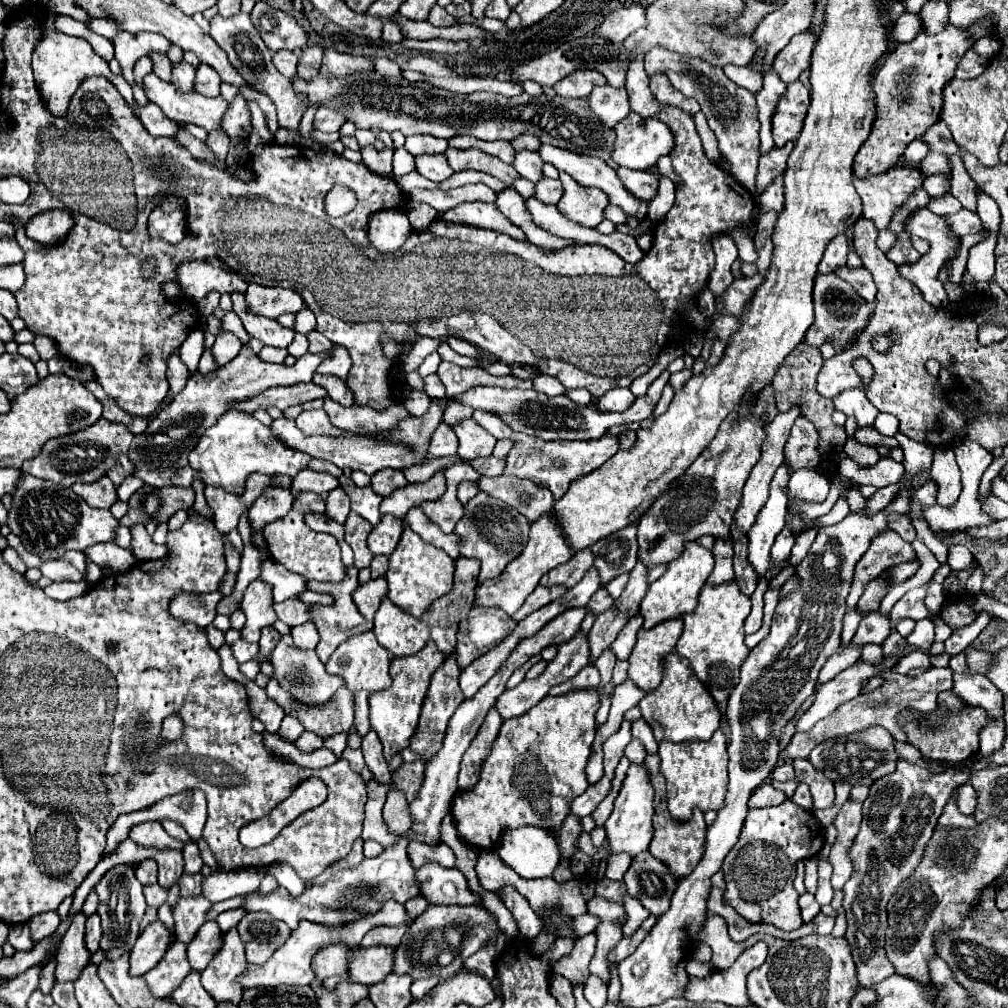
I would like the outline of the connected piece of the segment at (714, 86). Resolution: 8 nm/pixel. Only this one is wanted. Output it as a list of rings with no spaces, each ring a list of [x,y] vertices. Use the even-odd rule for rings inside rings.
[[[651,47],[645,57],[647,75],[667,75],[671,85],[679,89],[683,95],[697,99],[703,115],[707,117],[709,127],[717,135],[721,155],[731,163],[731,175],[743,185],[749,193],[757,193],[755,177],[759,163],[759,119],[757,119],[757,103],[755,95],[741,85],[735,85],[729,77],[725,77],[721,67],[707,65],[707,61],[699,61],[699,57],[679,57],[679,53],[671,53],[663,47]]]

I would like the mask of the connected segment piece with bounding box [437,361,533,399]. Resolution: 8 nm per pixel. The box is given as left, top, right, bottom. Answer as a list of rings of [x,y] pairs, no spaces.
[[[441,361],[437,375],[441,377],[445,389],[447,389],[447,399],[465,393],[467,389],[475,387],[475,385],[497,385],[497,387],[521,387],[521,389],[531,389],[533,383],[531,381],[523,381],[517,379],[513,375],[505,375],[505,377],[495,377],[491,373],[487,373],[481,367],[467,367],[461,369],[449,361]]]

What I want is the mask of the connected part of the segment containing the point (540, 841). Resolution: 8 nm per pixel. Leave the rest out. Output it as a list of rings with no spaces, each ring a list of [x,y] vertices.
[[[535,825],[507,829],[497,846],[505,864],[525,879],[551,877],[559,865],[559,849],[553,835]]]

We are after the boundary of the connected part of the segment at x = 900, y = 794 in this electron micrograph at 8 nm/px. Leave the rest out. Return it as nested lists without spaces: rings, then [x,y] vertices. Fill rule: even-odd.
[[[899,759],[893,773],[875,781],[869,787],[869,797],[863,801],[861,831],[849,847],[853,875],[843,887],[843,907],[847,913],[845,939],[849,941],[853,959],[857,963],[857,979],[861,987],[877,985],[879,981],[895,973],[895,967],[891,965],[891,961],[887,961],[885,955],[887,903],[893,897],[895,889],[901,885],[901,881],[905,881],[915,871],[915,865],[919,865],[923,849],[931,839],[931,833],[943,813],[951,791],[957,785],[963,785],[967,777],[969,775],[965,769],[947,767],[947,771],[935,775],[927,769],[915,767]]]

